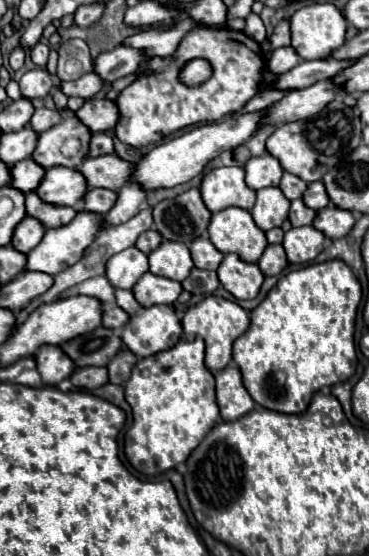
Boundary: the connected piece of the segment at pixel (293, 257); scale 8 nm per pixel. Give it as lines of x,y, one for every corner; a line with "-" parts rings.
313,227
289,229
283,237
283,247
289,263
307,263
313,261
323,251
323,233

